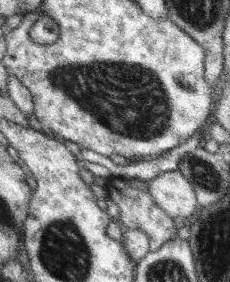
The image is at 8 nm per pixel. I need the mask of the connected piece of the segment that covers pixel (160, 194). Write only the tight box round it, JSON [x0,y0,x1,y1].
[148,172,197,222]

